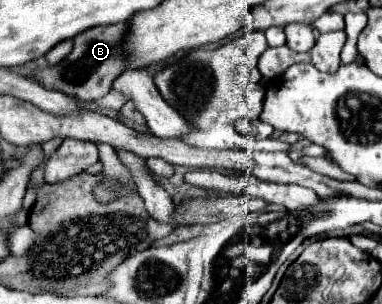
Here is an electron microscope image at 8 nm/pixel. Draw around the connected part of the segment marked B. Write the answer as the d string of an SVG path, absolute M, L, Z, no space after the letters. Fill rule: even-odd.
M125 23L91 27L73 39L75 41L73 51L59 65L41 67L31 73L31 79L45 89L63 91L81 101L97 101L111 91L113 81L123 71L123 59L121 59L123 33L125 33Z

